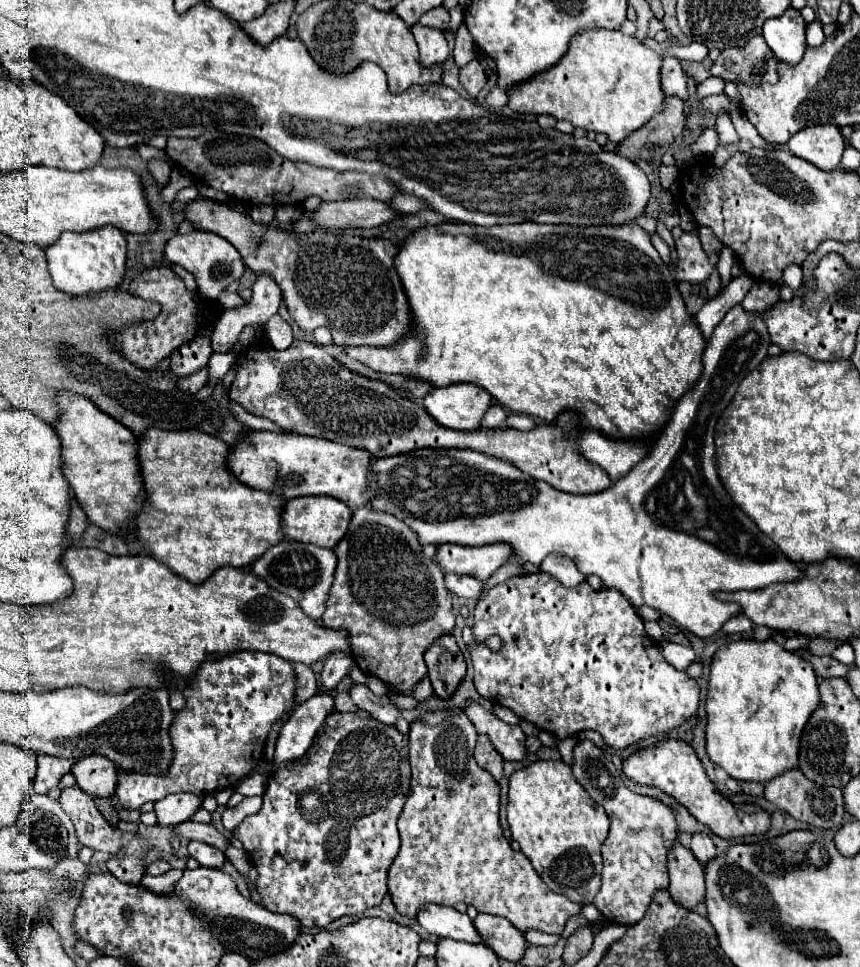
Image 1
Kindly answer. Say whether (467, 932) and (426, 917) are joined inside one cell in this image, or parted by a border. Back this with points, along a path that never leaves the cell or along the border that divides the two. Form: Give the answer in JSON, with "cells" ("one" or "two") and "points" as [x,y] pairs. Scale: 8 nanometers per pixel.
{"cells":"one","points":[[461,924]]}

